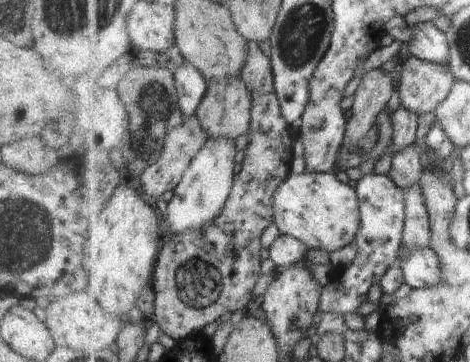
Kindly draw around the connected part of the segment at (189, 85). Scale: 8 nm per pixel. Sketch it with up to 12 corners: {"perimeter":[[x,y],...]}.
{"perimeter":[[189,60],[175,73],[180,104],[189,117],[209,91],[205,74]]}

